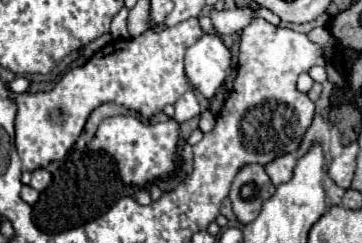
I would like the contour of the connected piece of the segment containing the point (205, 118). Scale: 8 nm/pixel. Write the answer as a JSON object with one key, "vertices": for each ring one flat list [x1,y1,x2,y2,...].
{"vertices":[[190,85,190,91,194,91,194,95,198,97,198,101,200,101,200,129,204,131,204,133,208,133,212,127,214,127,214,115,210,113,210,101,208,99,204,99,200,93,198,93,198,89,194,89,192,85]]}

